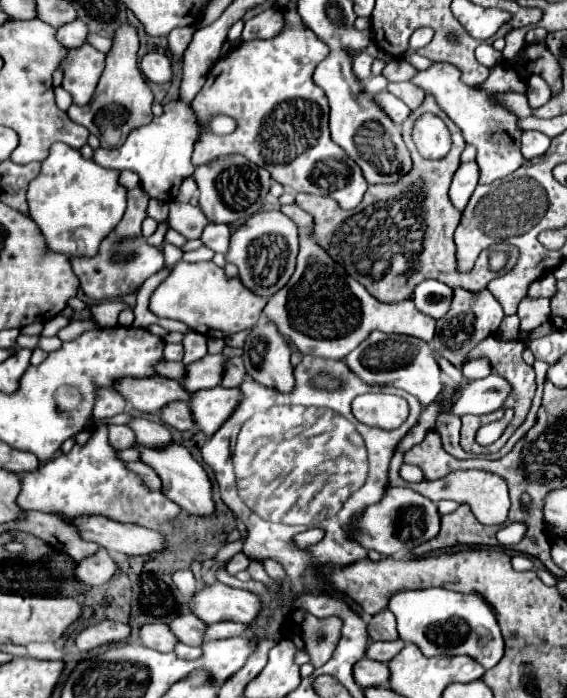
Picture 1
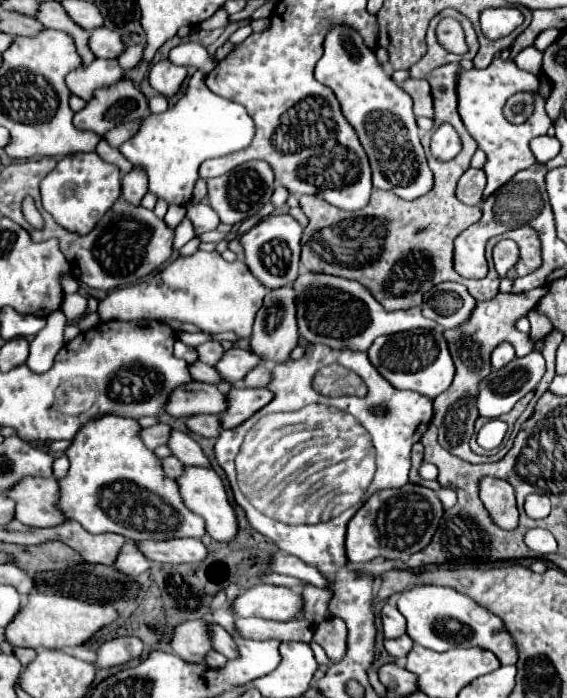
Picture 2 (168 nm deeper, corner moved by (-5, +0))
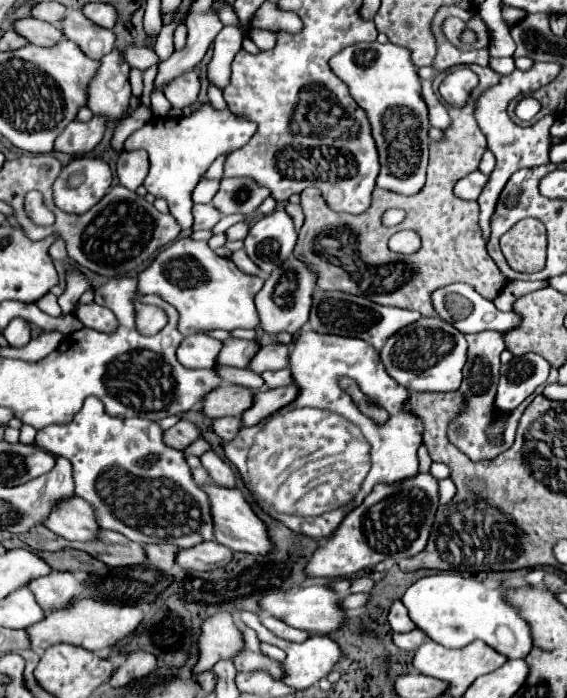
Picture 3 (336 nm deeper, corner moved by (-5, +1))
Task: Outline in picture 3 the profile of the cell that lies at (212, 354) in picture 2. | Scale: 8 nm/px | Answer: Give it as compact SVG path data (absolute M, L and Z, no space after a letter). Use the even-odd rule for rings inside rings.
M226 339L222 341L222 349L218 353L218 365L230 365L230 367L246 367L248 361L256 355L256 341L244 341L244 339Z

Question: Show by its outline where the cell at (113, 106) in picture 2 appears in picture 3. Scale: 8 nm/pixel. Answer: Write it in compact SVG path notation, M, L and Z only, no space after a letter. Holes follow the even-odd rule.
M92 115L90 121L78 121L74 119L56 139L54 149L68 153L68 155L84 155L90 153L104 137L106 131L106 117L104 115Z

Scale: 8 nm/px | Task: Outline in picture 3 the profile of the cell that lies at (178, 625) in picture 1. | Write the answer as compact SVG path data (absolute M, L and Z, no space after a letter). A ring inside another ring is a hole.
M240 649L234 655L234 667L238 671L254 671L254 669L266 669L274 679L280 679L280 663L268 661L268 657L260 653L252 653L248 649Z

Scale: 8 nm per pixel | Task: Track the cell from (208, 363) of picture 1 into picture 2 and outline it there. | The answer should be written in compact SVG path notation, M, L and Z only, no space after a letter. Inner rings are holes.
M230 348L222 360L216 364L216 370L222 374L222 378L228 384L238 384L244 380L244 374L248 374L248 370L252 370L252 366L258 366L262 362L262 358L256 358L256 354L252 354L252 350L242 350L242 348Z

